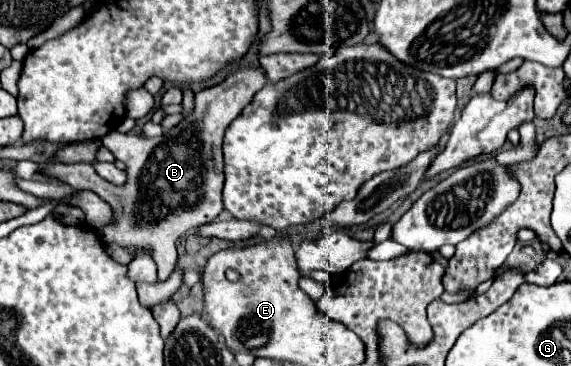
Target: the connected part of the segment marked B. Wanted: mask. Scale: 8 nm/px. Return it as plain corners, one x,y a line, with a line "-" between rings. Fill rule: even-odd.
242,68
228,76
222,84
212,86
208,90
202,90
194,96
194,112
186,116
178,126
174,126
168,136
158,136
158,138
146,138
146,136
136,136
136,134
122,134
122,132
108,132
104,136
104,146
116,156
116,160
122,160
128,170
118,170
114,164
108,162
72,163
50,162
44,166
44,174
56,180
62,180
70,184
74,190
92,190
96,192
102,200
106,200
116,216
116,222
110,226
104,226
100,230
102,238
116,238
116,240
174,240
174,264
178,260
176,254
176,240
184,236
188,230
204,226
212,222
222,210
222,184
224,184
224,160
222,160
222,140
228,124
244,110
244,106
252,100
252,96
266,84
266,76
262,70
254,68

